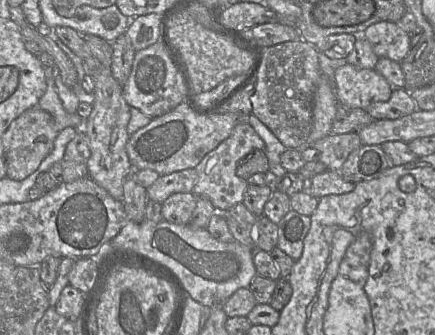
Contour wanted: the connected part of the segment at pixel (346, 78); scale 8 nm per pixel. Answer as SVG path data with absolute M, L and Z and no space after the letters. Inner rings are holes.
M349 63L335 70L335 88L336 96L340 104L364 110L375 102L389 100L392 94L390 84L374 69L357 68Z

